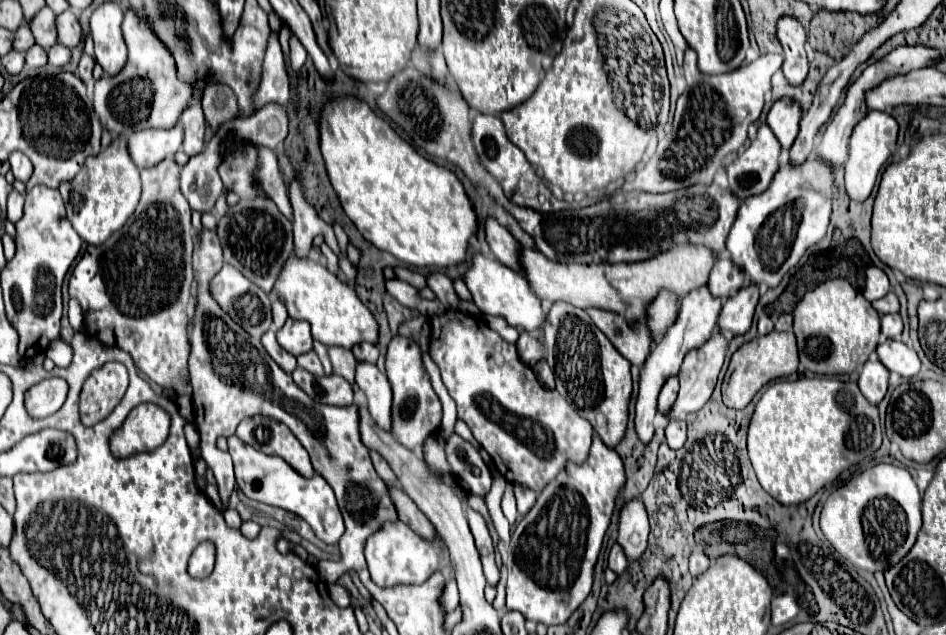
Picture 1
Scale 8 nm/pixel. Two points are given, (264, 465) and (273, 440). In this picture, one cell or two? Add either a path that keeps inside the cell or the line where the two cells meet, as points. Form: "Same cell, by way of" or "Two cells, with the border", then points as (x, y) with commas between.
Two cells, with the border (235, 435), (264, 454), (284, 458), (294, 470), (303, 474), (306, 478), (311, 478), (315, 473)

